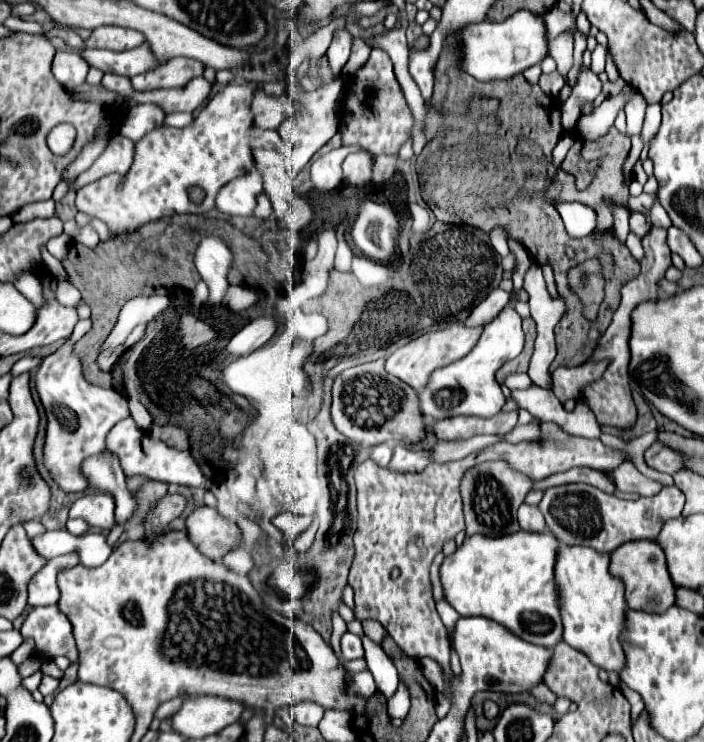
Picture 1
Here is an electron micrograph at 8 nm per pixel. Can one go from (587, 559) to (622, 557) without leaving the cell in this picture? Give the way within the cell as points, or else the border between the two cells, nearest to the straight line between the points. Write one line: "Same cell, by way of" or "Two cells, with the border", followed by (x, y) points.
Two cells, with the border (609, 555), (610, 573), (613, 576), (615, 576), (615, 578), (619, 578), (619, 580), (623, 581), (625, 589), (625, 602), (627, 603), (628, 609)

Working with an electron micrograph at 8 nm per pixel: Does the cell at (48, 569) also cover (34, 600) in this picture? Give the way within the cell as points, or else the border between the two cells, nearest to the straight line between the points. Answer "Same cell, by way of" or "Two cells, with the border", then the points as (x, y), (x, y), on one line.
Same cell, by way of (43, 585)

